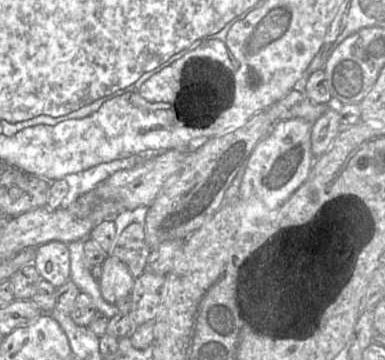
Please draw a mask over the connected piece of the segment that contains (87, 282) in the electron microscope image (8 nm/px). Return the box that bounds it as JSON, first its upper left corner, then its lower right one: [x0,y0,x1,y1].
[68,241,118,319]

